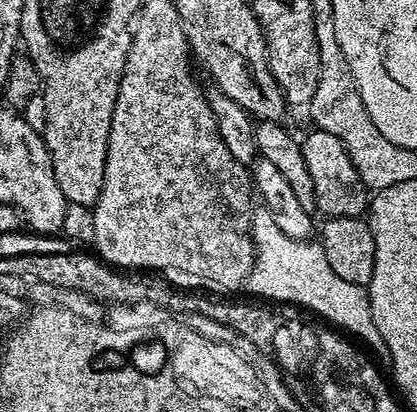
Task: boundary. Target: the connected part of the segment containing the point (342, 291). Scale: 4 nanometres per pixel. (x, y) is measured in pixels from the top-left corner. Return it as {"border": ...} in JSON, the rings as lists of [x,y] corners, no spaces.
{"border":[[[261,210],[253,221],[254,259],[251,274],[245,283],[252,297],[277,302],[291,302],[319,314],[328,325],[363,340],[380,356],[378,361],[389,363],[390,354],[382,334],[375,327],[370,310],[368,289],[361,284],[344,281],[327,261],[326,252],[312,239],[292,240],[275,226],[269,213]]]}

